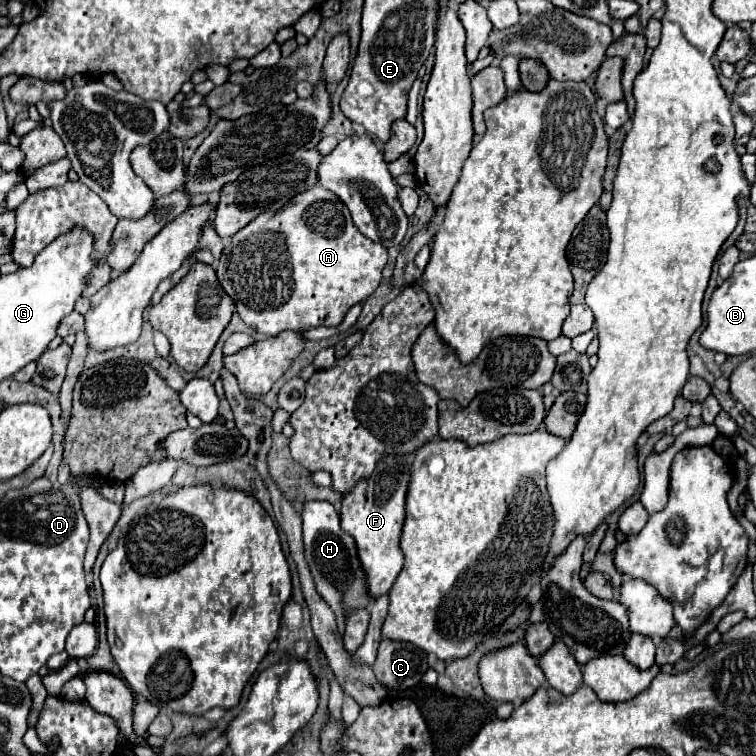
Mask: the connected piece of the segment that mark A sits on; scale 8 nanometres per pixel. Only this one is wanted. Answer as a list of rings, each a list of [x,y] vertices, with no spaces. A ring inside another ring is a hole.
[[[315,185],[295,195],[283,209],[273,215],[263,213],[259,219],[235,233],[231,245],[219,257],[217,279],[225,293],[233,299],[241,319],[259,333],[275,337],[281,331],[341,325],[347,311],[355,303],[365,301],[379,287],[385,263],[387,249],[357,231],[351,221],[351,213],[343,203],[339,203],[335,193]]]

